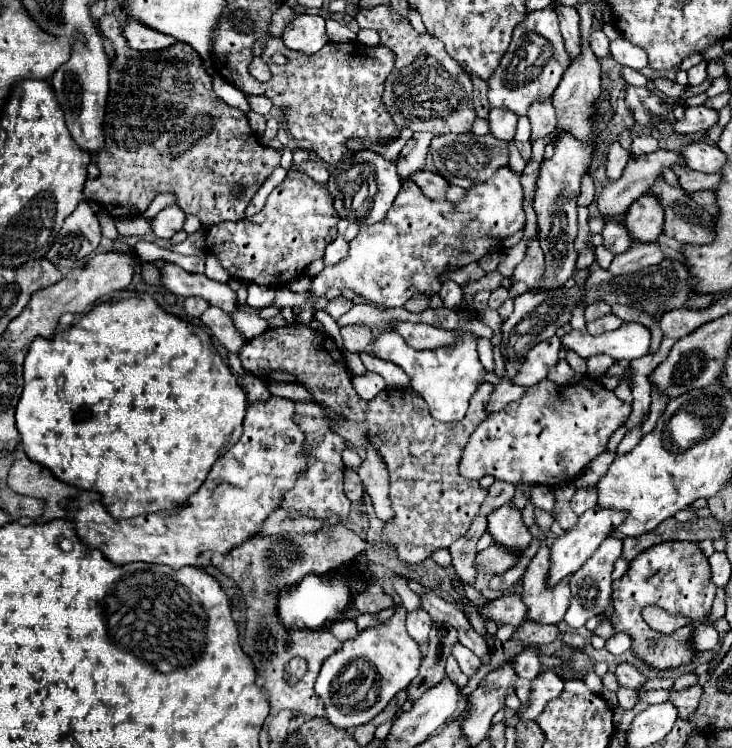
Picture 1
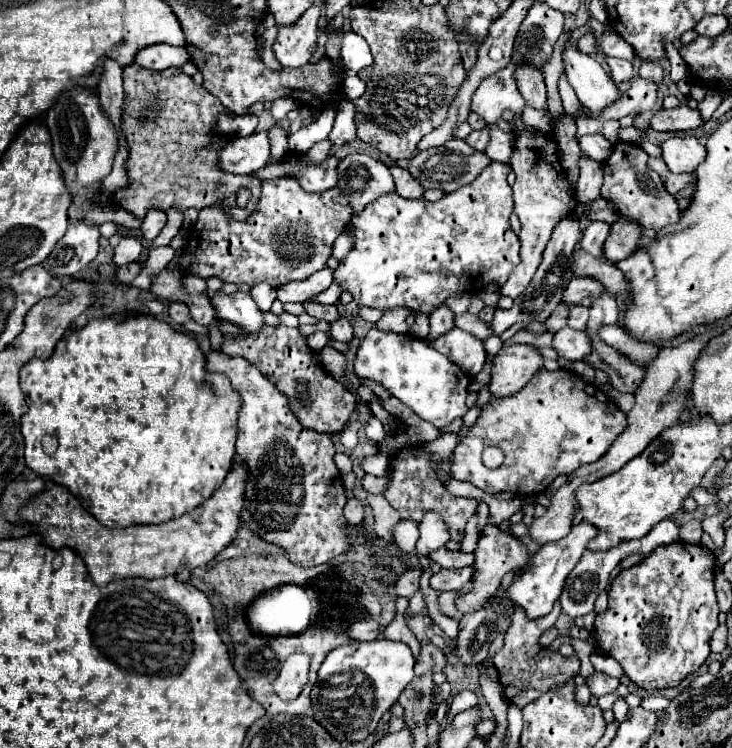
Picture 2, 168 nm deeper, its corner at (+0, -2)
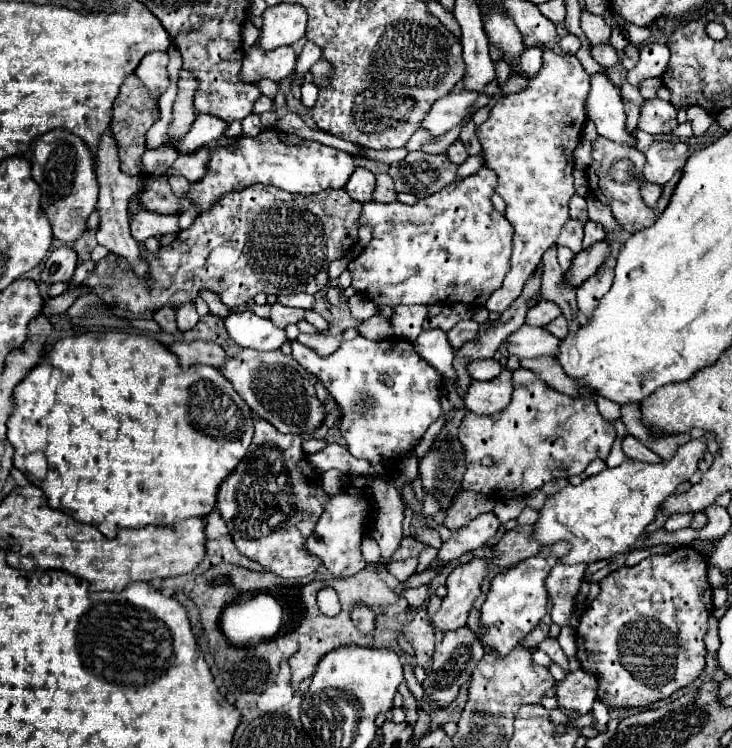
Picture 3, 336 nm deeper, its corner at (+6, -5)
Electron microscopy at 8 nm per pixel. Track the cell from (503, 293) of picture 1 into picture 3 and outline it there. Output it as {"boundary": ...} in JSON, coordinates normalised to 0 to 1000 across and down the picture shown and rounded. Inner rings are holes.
{"boundary":[[[633,428],[633,430],[622,433],[622,436],[611,444],[611,449],[613,449],[616,463],[619,463],[619,465],[627,465],[633,457],[646,455],[649,447],[652,447],[652,441],[654,441],[654,433],[652,433],[649,428]]]}

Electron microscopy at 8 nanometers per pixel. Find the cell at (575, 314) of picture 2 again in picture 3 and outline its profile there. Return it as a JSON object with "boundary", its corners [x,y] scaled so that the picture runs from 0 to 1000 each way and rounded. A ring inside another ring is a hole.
{"boundary":[[[764,422],[764,425],[758,425],[753,433],[747,433],[747,441],[753,444],[753,447],[758,447],[761,452],[772,452],[775,447],[777,447],[777,439],[775,439],[775,428],[772,428],[772,422]]]}

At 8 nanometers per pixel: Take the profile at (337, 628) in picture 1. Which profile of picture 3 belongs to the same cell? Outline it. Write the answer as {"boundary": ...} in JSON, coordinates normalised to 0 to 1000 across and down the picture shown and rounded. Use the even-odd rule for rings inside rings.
{"boundary":[[[499,810],[485,813],[480,818],[480,829],[496,848],[507,848],[512,842],[512,818],[507,813],[499,813]]]}

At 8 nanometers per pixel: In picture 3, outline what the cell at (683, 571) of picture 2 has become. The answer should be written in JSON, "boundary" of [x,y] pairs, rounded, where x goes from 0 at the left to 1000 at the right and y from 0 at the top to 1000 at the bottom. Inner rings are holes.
{"boundary":[[[944,727],[936,730],[925,730],[919,738],[914,741],[895,741],[881,746],[878,751],[873,751],[870,757],[859,759],[859,757],[848,757],[846,762],[835,765],[832,770],[827,770],[821,778],[821,794],[802,810],[802,816],[794,824],[791,840],[788,840],[788,880],[794,885],[794,893],[813,901],[818,906],[818,914],[824,920],[824,933],[829,939],[829,944],[843,944],[843,947],[867,947],[867,944],[887,944],[898,936],[914,933],[922,922],[944,914],[958,896],[963,893],[963,848],[966,848],[966,826],[974,818],[974,783],[966,775],[966,749],[963,743]]]}

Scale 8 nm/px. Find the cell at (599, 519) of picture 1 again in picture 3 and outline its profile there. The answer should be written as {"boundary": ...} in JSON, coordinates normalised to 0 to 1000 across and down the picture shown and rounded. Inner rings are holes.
{"boundary":[[[758,725],[750,730],[742,730],[734,743],[725,743],[706,757],[679,767],[671,778],[671,786],[665,791],[665,802],[657,810],[657,832],[663,837],[663,845],[654,848],[660,864],[676,866],[684,877],[698,872],[709,856],[714,856],[747,821],[747,789],[745,775],[747,765],[780,735],[780,727],[775,725]]]}

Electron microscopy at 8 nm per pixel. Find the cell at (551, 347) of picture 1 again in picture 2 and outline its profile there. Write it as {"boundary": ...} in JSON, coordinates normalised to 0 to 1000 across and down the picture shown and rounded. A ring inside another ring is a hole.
{"boundary":[[[690,461],[673,477],[668,523],[673,531],[695,531],[712,523],[712,517],[742,491],[742,477],[725,461]]]}

